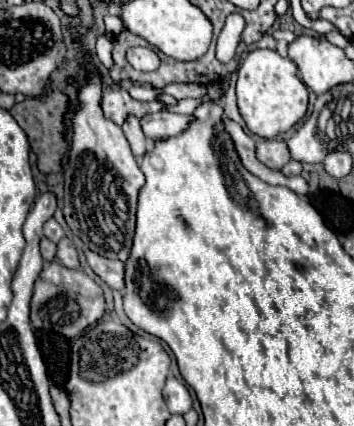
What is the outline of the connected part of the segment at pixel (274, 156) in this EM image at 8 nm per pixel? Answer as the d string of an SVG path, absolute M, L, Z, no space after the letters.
M257 138L257 158L273 170L281 170L291 160L291 154L285 140Z

